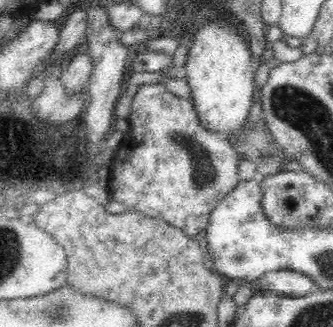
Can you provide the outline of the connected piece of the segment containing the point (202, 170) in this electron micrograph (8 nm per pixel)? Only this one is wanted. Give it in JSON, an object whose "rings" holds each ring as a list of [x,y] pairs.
{"rings":[[[161,83],[138,85],[130,102],[129,129],[108,162],[108,181],[105,186],[111,202],[123,204],[127,211],[145,217],[159,218],[179,229],[186,237],[196,238],[206,231],[213,209],[226,193],[235,189],[239,179],[239,155],[229,146],[223,132],[211,132],[199,124],[193,101],[177,97]]]}

